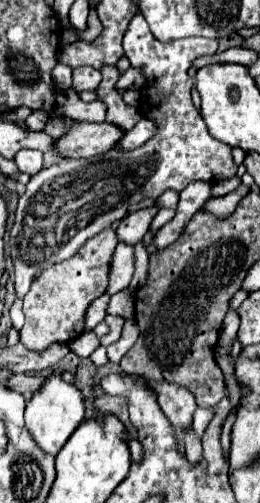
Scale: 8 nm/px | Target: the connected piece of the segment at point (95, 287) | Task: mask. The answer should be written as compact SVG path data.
M107 228L87 240L71 260L63 260L63 264L55 264L55 268L47 268L35 278L35 284L31 284L31 290L23 298L25 326L19 330L19 342L27 350L41 352L51 344L69 344L83 332L89 304L105 294L109 286L109 264L115 246L115 230Z

